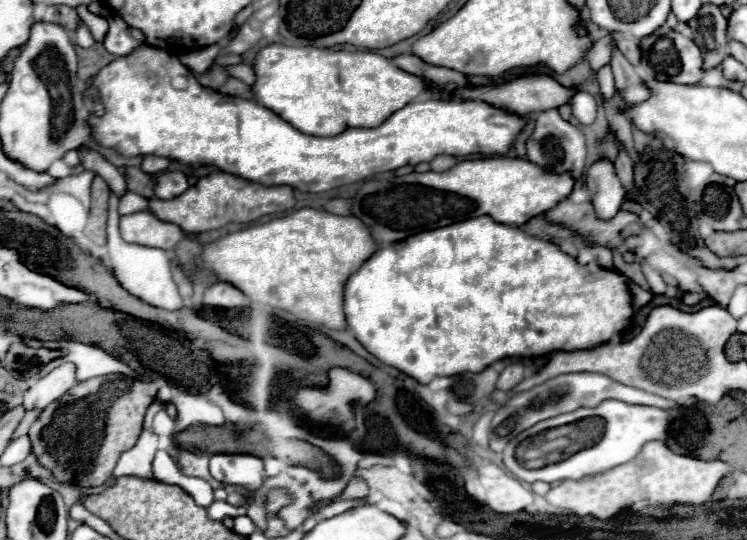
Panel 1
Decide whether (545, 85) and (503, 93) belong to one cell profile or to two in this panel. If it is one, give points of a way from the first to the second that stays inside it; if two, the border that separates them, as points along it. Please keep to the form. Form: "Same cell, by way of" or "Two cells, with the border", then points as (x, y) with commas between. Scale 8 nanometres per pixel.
Same cell, by way of (524, 85)

